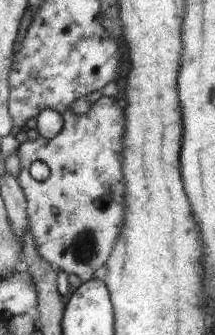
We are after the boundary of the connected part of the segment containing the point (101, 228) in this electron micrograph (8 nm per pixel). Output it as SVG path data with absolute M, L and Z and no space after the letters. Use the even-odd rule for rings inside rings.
M101 95L85 114L76 115L69 110L62 117L63 128L57 136L46 139L39 135L35 140L28 139L18 146L18 181L26 198L28 228L32 232L38 253L58 271L75 274L81 282L85 282L98 268L104 266L123 224L124 184L121 157L127 116L124 108L113 97ZM37 160L45 162L49 167L50 174L45 181L37 181L29 173L31 164Z

